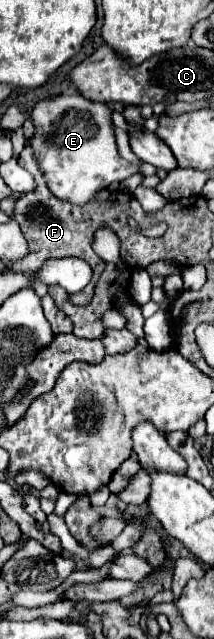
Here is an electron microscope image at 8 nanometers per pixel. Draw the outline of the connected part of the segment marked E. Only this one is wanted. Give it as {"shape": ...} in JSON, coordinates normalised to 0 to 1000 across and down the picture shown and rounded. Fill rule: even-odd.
{"shape":[[[294,147],[248,156],[182,160],[145,182],[164,194],[145,228],[210,269],[229,294],[266,310],[379,322],[509,288],[654,271],[631,258],[575,250],[547,238],[519,172],[500,163],[397,156],[379,147]]]}

